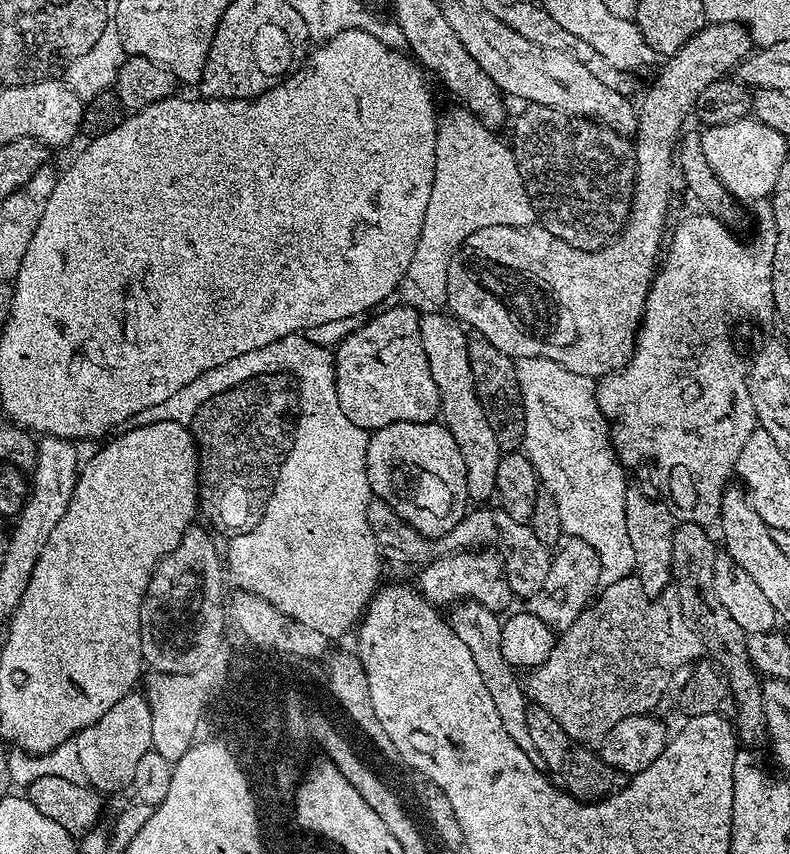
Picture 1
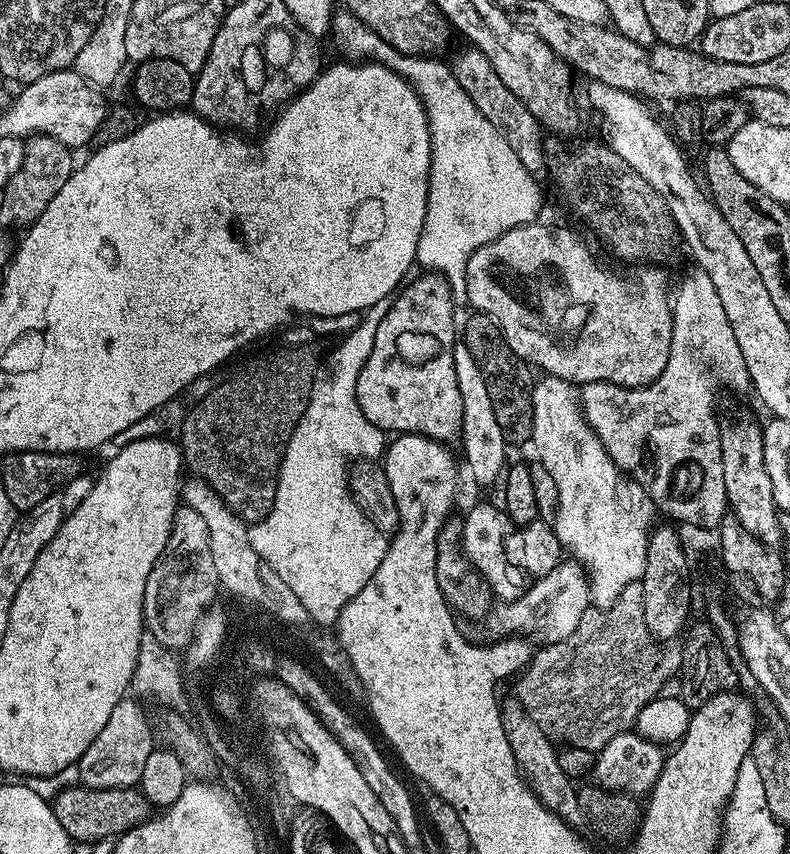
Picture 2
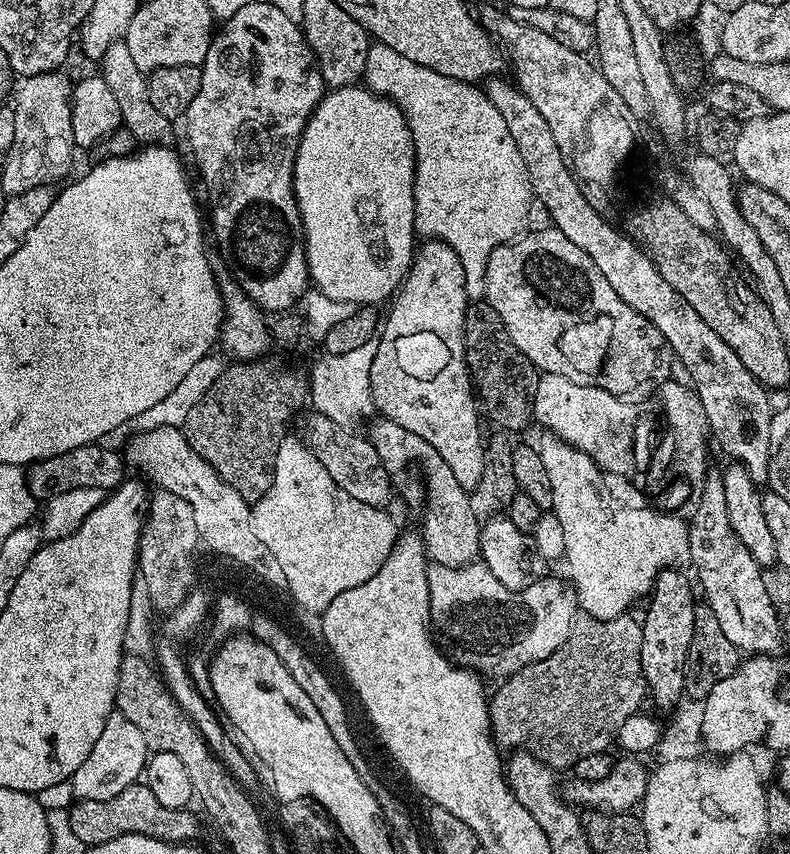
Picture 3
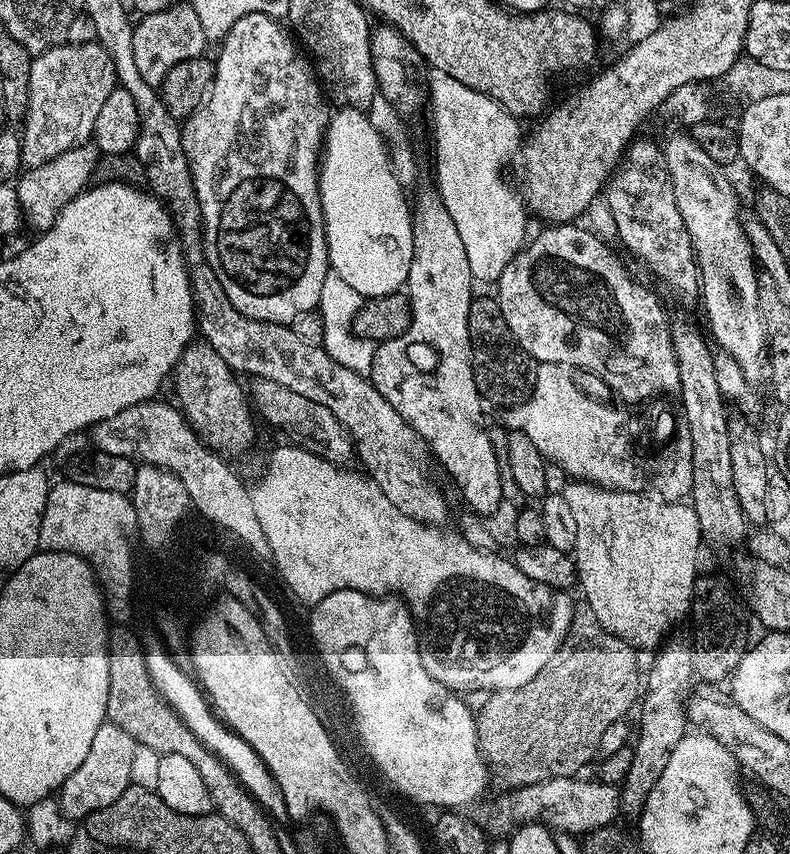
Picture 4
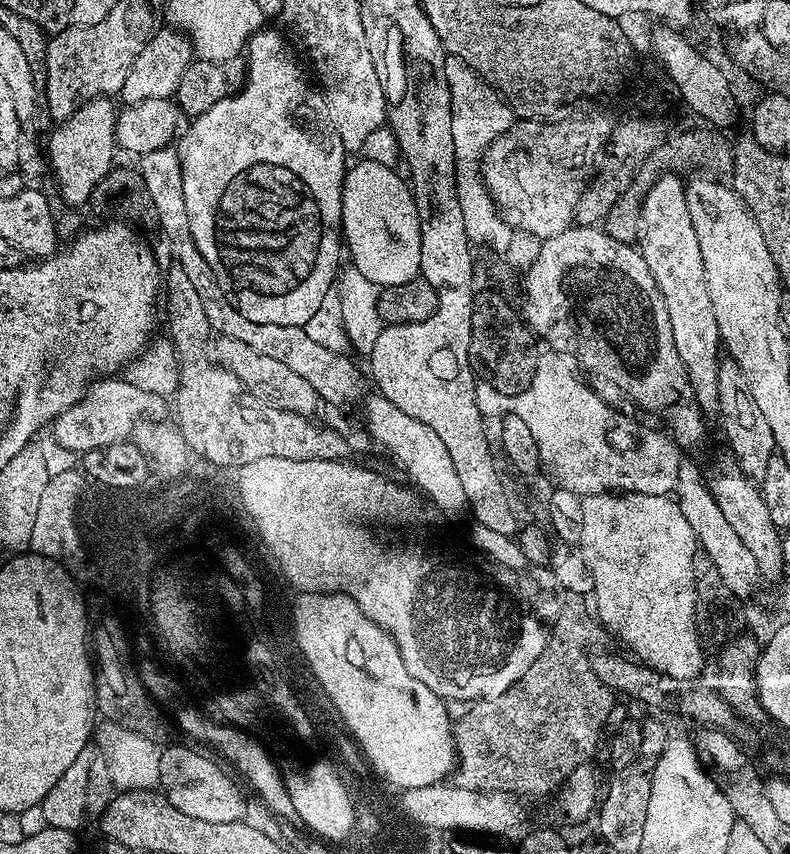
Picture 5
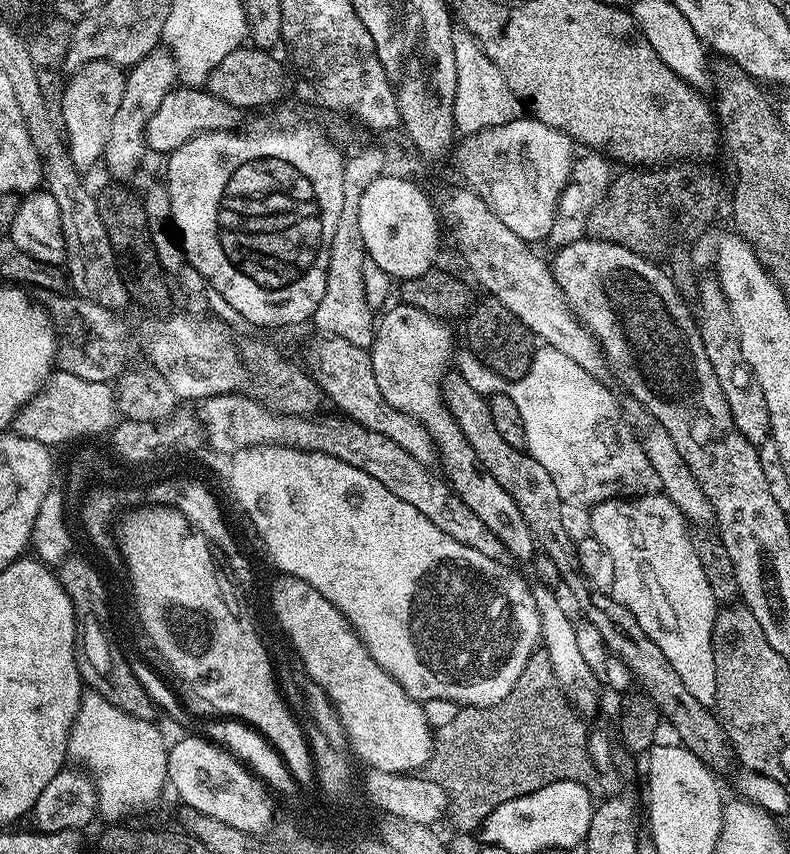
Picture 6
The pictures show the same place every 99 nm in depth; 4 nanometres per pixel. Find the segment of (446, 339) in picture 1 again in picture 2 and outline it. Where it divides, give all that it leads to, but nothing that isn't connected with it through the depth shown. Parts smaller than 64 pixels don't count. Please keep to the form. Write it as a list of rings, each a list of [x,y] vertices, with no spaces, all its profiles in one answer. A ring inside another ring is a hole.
[[[463,342],[457,343],[452,348],[452,363],[456,366],[456,382],[462,406],[458,445],[460,444],[461,450],[464,451],[464,464],[468,467],[474,483],[492,484],[495,480],[497,483],[506,468],[506,463],[504,464],[506,441],[494,418],[494,410],[490,406],[486,386],[480,380],[480,374],[472,364],[470,350],[466,350]]]

